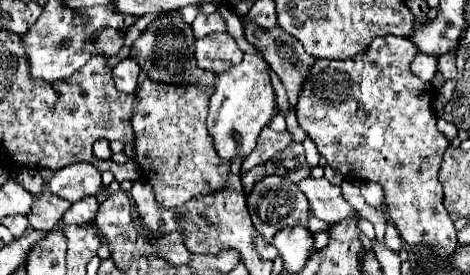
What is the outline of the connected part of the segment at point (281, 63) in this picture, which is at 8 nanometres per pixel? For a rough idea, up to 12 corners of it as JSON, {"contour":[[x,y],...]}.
{"contour":[[248,30],[268,66],[282,80],[290,112],[288,130],[302,144],[296,102],[316,62],[296,38],[272,30]]}

